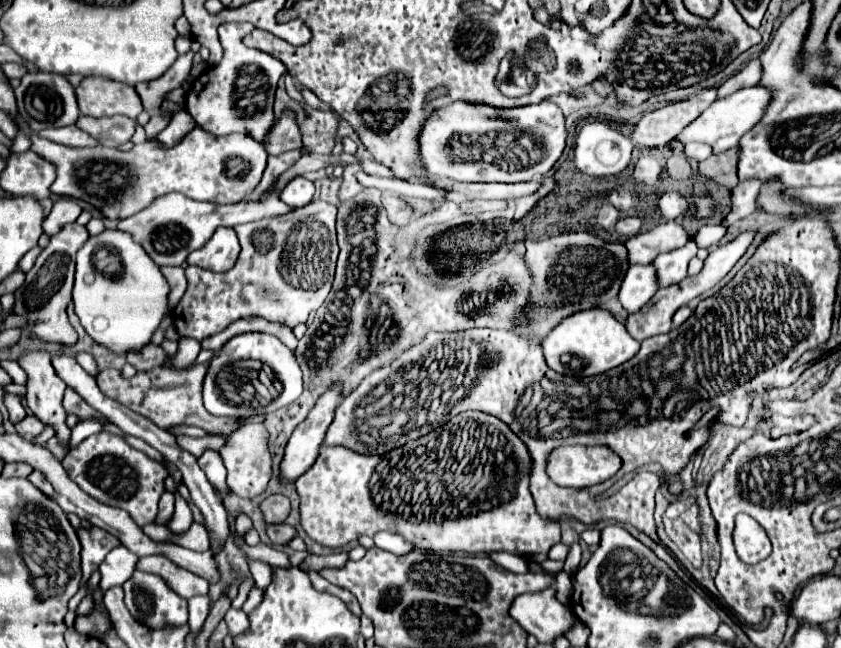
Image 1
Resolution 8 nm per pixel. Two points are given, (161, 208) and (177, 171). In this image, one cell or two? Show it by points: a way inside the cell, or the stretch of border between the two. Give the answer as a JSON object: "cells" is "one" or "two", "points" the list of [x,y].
{"cells":"two","points":[[121,220],[139,213],[143,208],[150,206],[155,198],[163,197],[171,192],[184,194],[187,198],[192,198],[193,200],[222,205]]}

